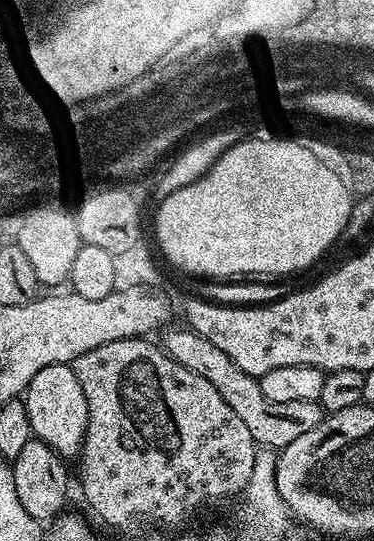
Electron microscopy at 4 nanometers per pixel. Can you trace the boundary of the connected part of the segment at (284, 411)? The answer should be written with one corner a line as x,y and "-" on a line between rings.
190,327
182,328
168,328
162,334
164,337
163,341
161,340
161,348
164,354
170,360
181,363
181,367
189,367
193,375
209,379
209,383
217,387
221,399
225,399
225,403
229,403
229,407
233,407
234,413
244,421
245,427
249,427
249,435
253,435
256,446
268,445
272,451
278,451
293,443
293,439
305,435
305,431
313,431
313,427
317,427
317,423
323,421
325,414
318,401
273,403
265,399
258,380
241,371
241,367
237,367
237,363
233,363
233,359
229,359
229,355
225,355
221,347
209,343
209,339
197,335

